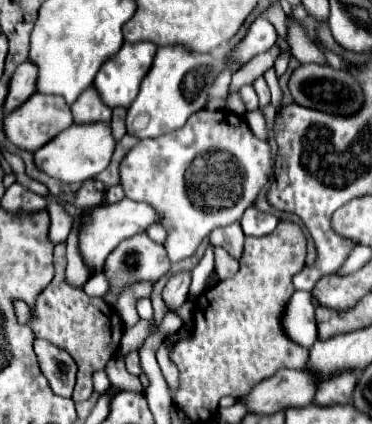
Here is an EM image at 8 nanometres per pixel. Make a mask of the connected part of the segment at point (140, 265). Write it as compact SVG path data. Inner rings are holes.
M147 234L129 238L107 256L105 276L109 278L113 290L105 296L105 300L113 306L123 286L143 280L159 280L169 272L169 268L171 262L167 262L167 252L161 244L153 242Z

